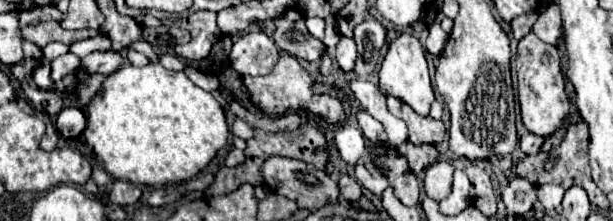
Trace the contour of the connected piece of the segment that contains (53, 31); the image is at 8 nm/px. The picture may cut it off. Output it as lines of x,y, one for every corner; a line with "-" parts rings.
41,21
35,25
27,25
23,27
23,37
33,41
39,47
45,47
51,41
61,41
65,45
71,45
75,41
81,39
89,39
95,37
97,31
95,29
79,29
79,31
67,31
59,25
59,21

